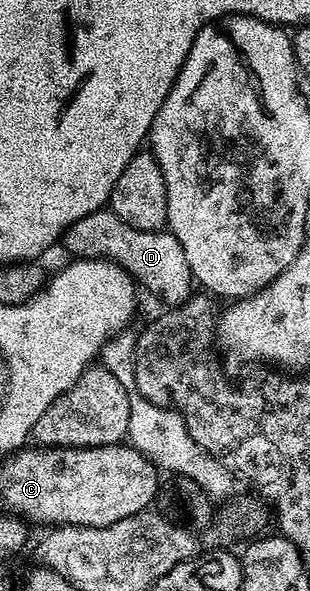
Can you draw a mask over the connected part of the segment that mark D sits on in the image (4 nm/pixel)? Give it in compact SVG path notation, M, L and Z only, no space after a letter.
M106 207L96 209L91 215L83 215L83 219L79 219L75 223L71 223L63 234L63 245L65 241L65 249L73 259L108 259L120 265L138 286L150 289L155 296L161 301L166 301L166 306L181 305L194 292L195 282L193 272L189 269L189 264L185 258L183 247L179 243L179 239L175 239L175 235L168 231L154 231L152 229L136 229L127 223L123 223L123 219L119 219L119 215L115 215L113 210Z

